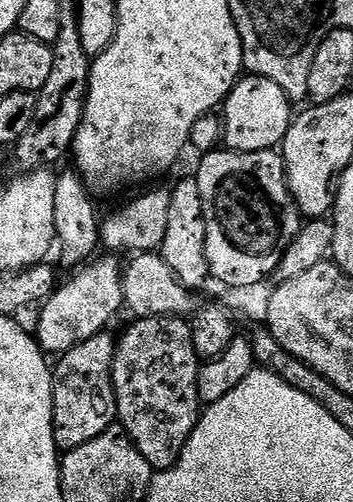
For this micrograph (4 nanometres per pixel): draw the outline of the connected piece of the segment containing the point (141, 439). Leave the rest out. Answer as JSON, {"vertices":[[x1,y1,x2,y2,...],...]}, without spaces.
{"vertices":[[141,317,139,319,133,320,131,322,133,325,125,331,124,334,119,334,118,340,116,342,116,358,114,359,114,367,112,368,112,378,114,379,114,391,116,392,116,416,118,418,118,425,123,432,127,433,128,438,134,443,134,447,138,447,138,451,142,451,142,459,146,459,146,463,150,463,150,467,153,471,163,471,174,467,176,465,176,460,182,455,182,451,186,447,186,443,190,439,190,435,194,431,194,427,200,421,200,414,202,412,202,402,200,396,198,395,198,371,201,367,201,359,199,355,194,351,194,339,192,338,192,327,191,324,183,317]]}

